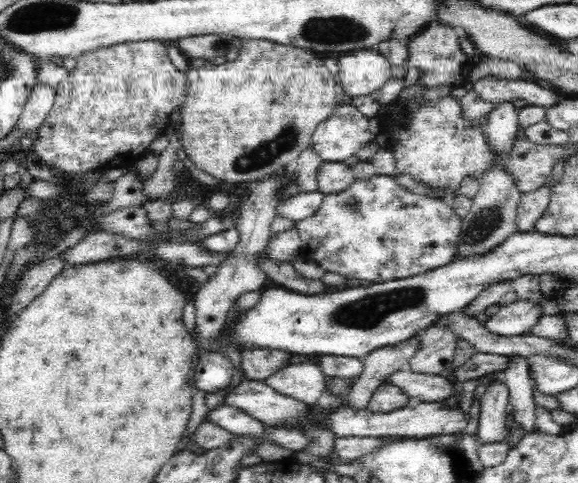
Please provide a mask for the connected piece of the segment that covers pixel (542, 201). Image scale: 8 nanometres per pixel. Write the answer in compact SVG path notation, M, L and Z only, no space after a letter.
M540 187L538 190L521 194L521 201L518 205L517 220L514 227L518 232L532 231L536 223L546 210L550 202L550 187Z

